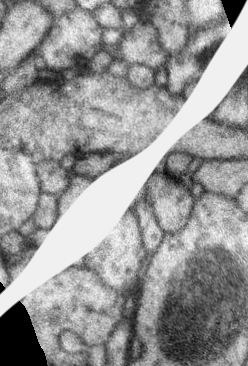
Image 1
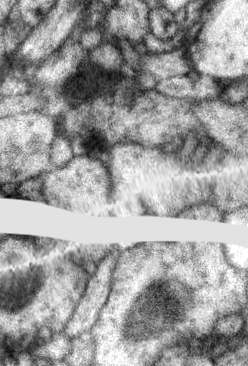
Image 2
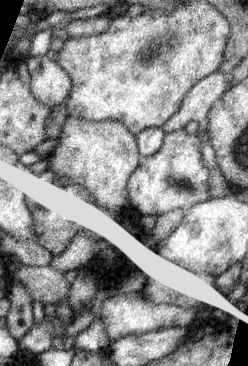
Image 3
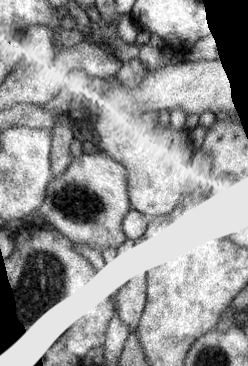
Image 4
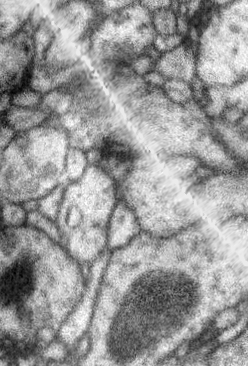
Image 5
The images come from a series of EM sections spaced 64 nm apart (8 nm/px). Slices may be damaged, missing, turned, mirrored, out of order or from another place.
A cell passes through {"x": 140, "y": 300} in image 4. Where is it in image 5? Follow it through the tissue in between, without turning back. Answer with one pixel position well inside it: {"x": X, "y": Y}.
{"x": 77, "y": 324}

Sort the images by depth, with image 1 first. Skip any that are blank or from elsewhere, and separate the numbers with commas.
1, 5, 2, 3, 4

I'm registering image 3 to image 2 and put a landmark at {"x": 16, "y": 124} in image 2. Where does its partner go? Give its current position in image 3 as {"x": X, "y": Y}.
{"x": 203, "y": 258}

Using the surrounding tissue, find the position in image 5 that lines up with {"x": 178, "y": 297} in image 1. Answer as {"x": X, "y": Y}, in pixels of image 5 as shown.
{"x": 130, "y": 300}

